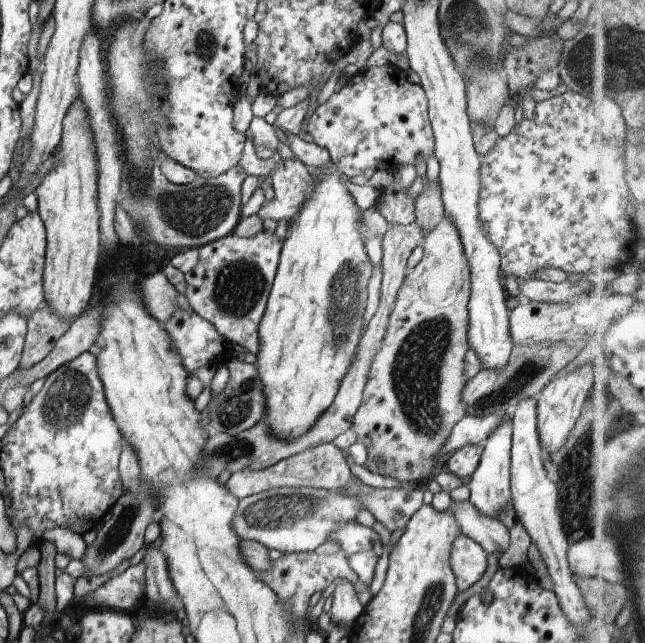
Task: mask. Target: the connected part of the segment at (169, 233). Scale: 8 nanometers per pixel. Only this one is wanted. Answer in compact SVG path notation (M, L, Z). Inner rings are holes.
M239 165L230 168L217 177L204 178L196 175L195 180L188 184L166 184L165 190L160 188L156 175L152 175L148 180L140 180L138 175L133 175L130 169L125 169L122 175L120 187L120 200L118 204L126 211L132 220L136 220L156 244L169 248L199 248L209 242L228 236L236 228L242 219L241 206L241 186L248 174Z

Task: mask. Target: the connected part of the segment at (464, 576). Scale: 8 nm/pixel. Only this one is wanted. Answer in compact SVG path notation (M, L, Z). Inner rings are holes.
M458 536L452 542L450 566L455 574L458 593L468 590L487 570L487 552L471 538Z

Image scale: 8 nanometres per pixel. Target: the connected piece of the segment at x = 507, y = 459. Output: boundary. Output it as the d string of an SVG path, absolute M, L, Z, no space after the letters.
M504 413L504 418L500 422L500 426L487 436L484 442L484 450L480 457L480 464L474 470L474 474L465 481L470 488L470 504L474 508L478 508L484 516L496 518L499 520L500 514L507 506L513 505L512 490L510 482L510 465L511 465L511 438L513 435L513 428L511 423L511 413Z

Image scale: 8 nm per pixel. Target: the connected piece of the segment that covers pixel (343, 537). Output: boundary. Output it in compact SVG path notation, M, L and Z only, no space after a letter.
M344 522L336 532L328 536L328 540L338 542L340 548L347 555L351 555L362 550L372 550L372 542L380 538L372 528L362 525L360 522Z

